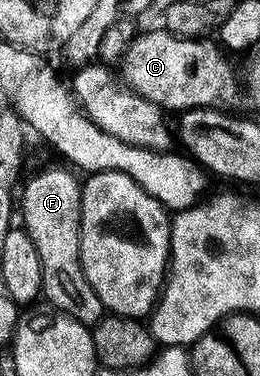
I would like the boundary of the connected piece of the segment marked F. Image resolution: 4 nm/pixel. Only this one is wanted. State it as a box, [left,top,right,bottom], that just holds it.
[20,169,104,327]

